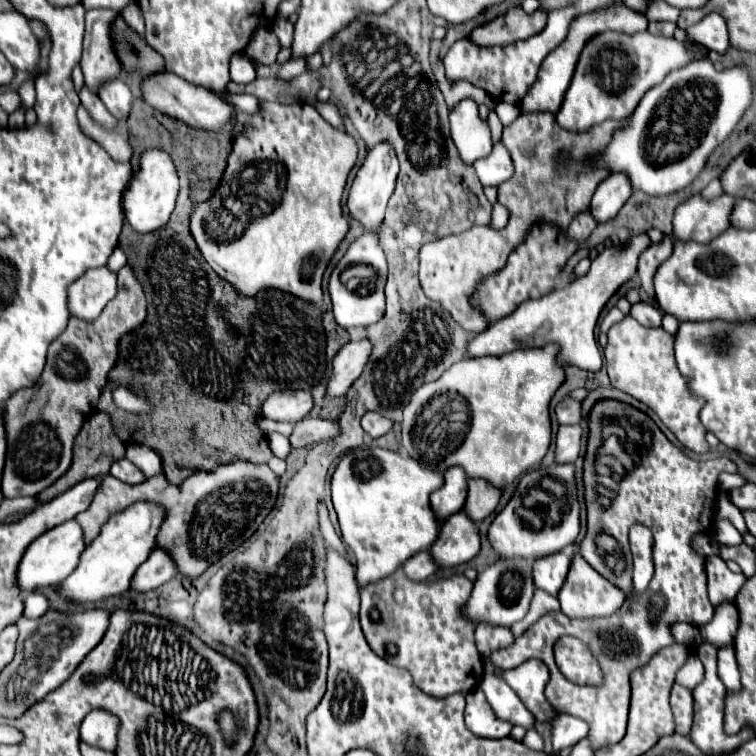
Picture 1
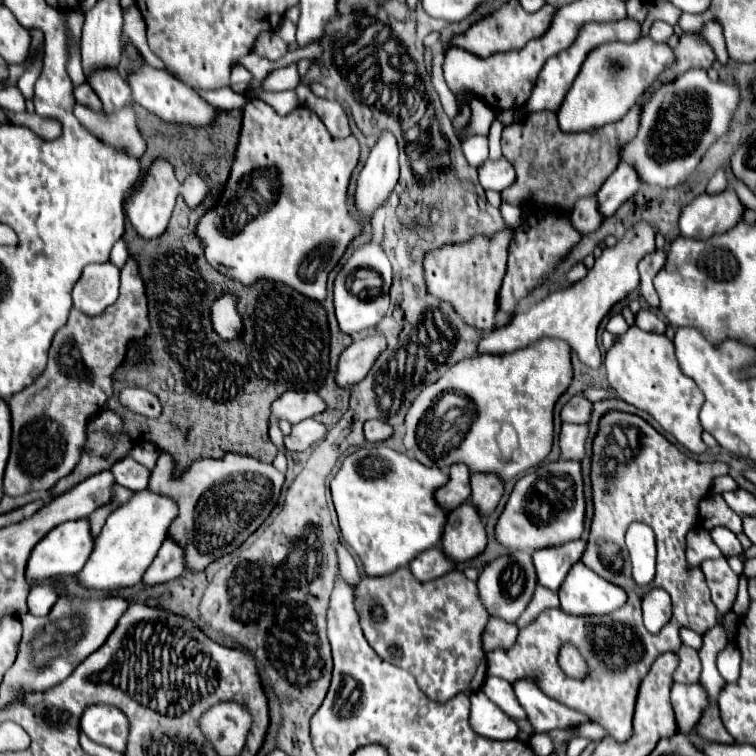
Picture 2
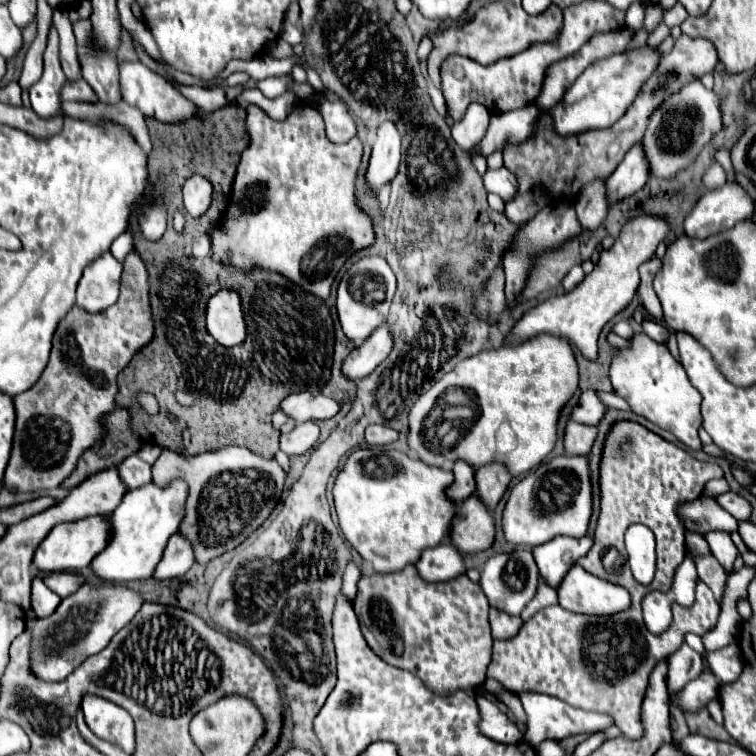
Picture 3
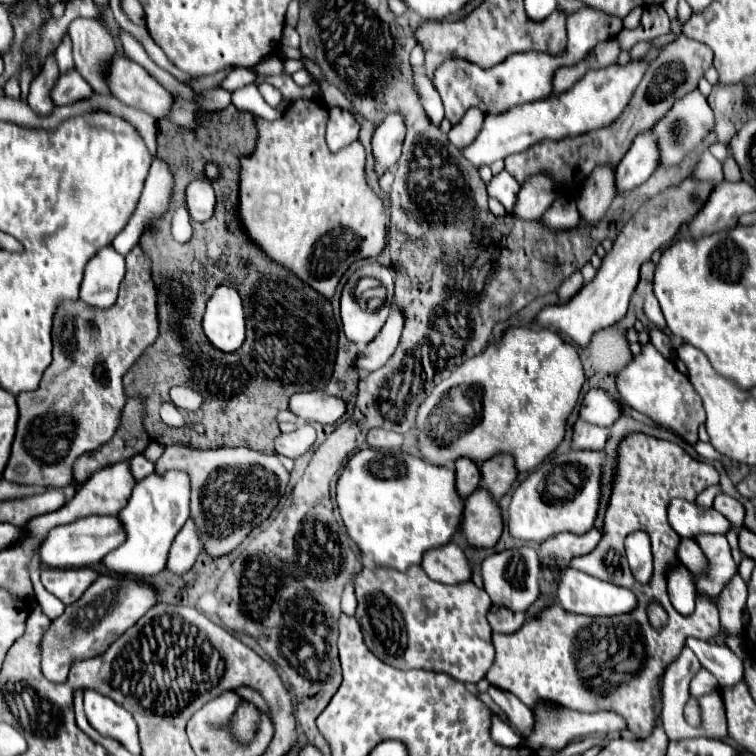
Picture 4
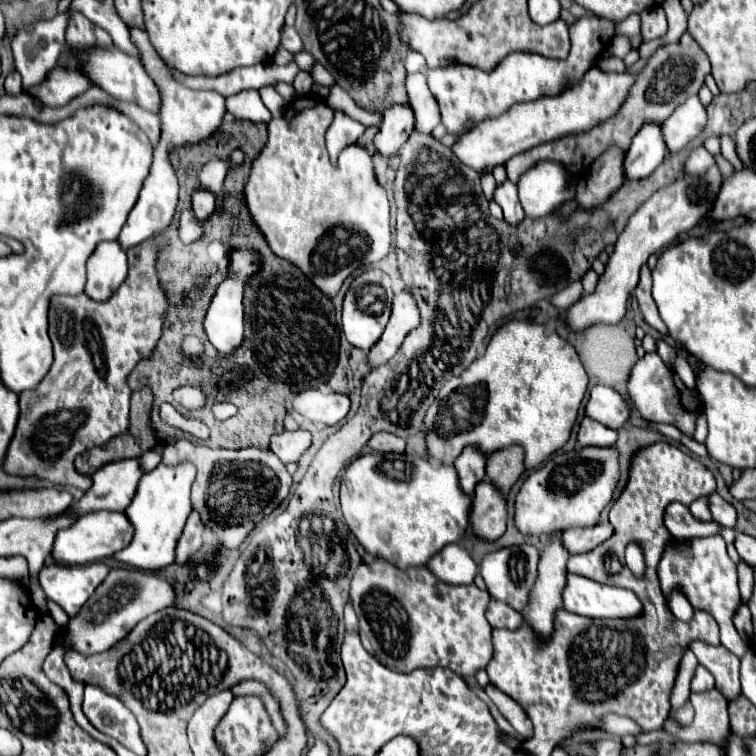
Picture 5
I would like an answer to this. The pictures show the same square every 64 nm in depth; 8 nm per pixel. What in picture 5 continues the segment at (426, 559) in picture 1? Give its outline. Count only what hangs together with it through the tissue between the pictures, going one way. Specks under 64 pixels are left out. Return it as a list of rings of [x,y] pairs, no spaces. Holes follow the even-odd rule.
[[[448,544],[430,558],[428,568],[446,584],[472,584],[478,574],[476,562],[460,544]]]

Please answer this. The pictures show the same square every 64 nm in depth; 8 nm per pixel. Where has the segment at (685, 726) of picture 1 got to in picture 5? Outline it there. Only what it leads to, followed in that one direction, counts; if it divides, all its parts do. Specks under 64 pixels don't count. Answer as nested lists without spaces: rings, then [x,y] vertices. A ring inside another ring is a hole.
[[[698,666],[692,678],[692,692],[706,692],[712,688],[714,688],[714,676],[704,666]]]

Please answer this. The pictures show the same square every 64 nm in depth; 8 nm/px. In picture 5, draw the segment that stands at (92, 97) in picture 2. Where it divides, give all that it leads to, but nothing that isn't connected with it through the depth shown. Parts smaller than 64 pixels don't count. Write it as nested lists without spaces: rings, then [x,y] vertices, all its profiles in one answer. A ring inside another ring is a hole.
[[[56,66],[54,70],[48,72],[44,82],[30,86],[26,90],[26,94],[40,100],[40,104],[44,104],[44,106],[64,106],[72,98],[86,92],[88,88],[90,88],[90,84],[88,84],[88,80],[84,80],[82,74],[78,74],[76,70],[66,72],[64,68]]]

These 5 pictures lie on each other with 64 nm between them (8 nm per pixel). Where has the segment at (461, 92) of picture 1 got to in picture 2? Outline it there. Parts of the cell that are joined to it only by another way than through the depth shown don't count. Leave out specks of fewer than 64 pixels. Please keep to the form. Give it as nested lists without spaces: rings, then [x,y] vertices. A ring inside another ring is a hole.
[[[444,52],[434,55],[432,60],[432,84],[438,93],[442,107],[450,119],[453,119],[458,113],[458,101],[456,96],[452,94],[452,91],[448,88],[444,77],[442,65],[444,63]]]

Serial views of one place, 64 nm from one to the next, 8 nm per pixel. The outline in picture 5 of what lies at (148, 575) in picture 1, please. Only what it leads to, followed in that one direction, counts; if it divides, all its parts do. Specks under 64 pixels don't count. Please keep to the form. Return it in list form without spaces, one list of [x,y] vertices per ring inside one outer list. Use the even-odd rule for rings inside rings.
[[[192,510],[192,514],[188,516],[186,528],[182,532],[182,538],[176,546],[176,564],[186,564],[190,560],[192,554],[196,554],[202,546],[202,532],[204,532],[204,522],[200,520],[200,514],[196,510]]]

